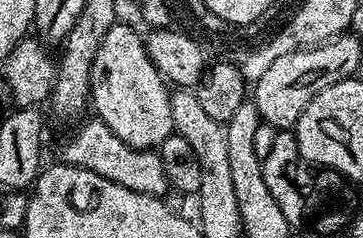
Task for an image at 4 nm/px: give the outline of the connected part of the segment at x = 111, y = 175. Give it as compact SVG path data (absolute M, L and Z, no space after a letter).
M90 118L86 124L78 126L77 133L62 146L61 156L70 168L86 168L139 194L161 198L171 188L160 151L127 146L123 138L119 138L102 120L96 118Z

